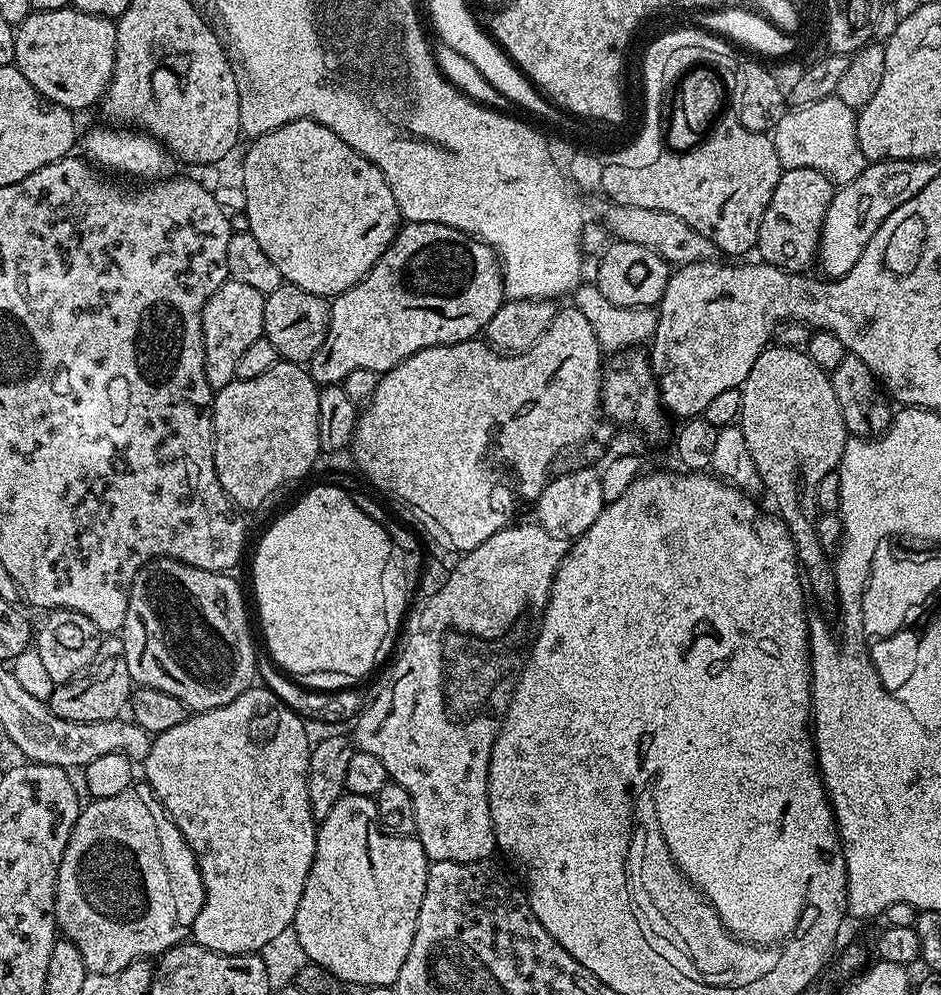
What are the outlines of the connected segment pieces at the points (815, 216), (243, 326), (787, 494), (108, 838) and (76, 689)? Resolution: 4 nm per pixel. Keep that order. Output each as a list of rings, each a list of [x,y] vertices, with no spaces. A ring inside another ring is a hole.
[[[789,168],[781,171],[778,186],[774,186],[774,194],[770,194],[770,206],[766,206],[766,214],[762,214],[762,226],[758,226],[755,251],[760,252],[759,259],[793,274],[803,273],[811,264],[815,265],[820,232],[824,229],[833,191],[832,181],[818,170]]]
[[[231,278],[225,280],[223,286],[214,290],[214,294],[206,302],[202,310],[202,342],[204,343],[204,365],[206,366],[206,378],[213,390],[225,388],[231,380],[236,379],[238,370],[238,358],[250,347],[250,342],[258,342],[258,338],[264,334],[264,297],[265,293],[245,286],[242,282]]]
[[[769,346],[761,352],[760,357],[750,366],[750,374],[745,378],[742,387],[742,410],[738,427],[744,432],[746,444],[753,454],[754,464],[761,475],[765,489],[776,495],[778,515],[792,534],[796,543],[796,553],[801,565],[806,569],[806,584],[824,604],[837,603],[838,591],[836,587],[836,565],[830,559],[823,544],[820,543],[816,532],[816,522],[821,515],[816,501],[818,482],[826,478],[826,474],[837,471],[840,459],[848,445],[850,433],[844,425],[842,410],[838,398],[834,398],[834,386],[831,375],[823,372],[808,356],[807,351],[799,348],[782,348]]]
[[[132,787],[122,790],[122,794],[114,794],[114,798],[89,799],[81,807],[80,817],[70,834],[70,842],[62,854],[62,862],[56,875],[56,926],[62,933],[63,939],[74,942],[82,954],[82,962],[88,967],[89,973],[116,977],[119,972],[126,970],[135,960],[156,958],[175,948],[172,940],[172,896],[168,896],[168,876],[164,876],[164,864],[160,864],[160,848],[156,848],[156,828],[152,824],[152,816],[148,816],[148,808],[144,799],[135,796]]]
[[[104,638],[100,642],[99,655],[82,676],[57,687],[50,696],[52,713],[70,722],[102,722],[115,720],[129,707],[134,691],[130,670],[126,666],[124,641],[120,638]]]

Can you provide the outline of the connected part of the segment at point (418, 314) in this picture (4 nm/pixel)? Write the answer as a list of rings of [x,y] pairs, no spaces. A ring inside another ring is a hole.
[[[438,222],[405,223],[392,240],[392,244],[382,254],[382,258],[378,258],[375,266],[357,284],[350,286],[350,290],[346,290],[331,301],[328,313],[328,333],[318,354],[314,354],[314,358],[310,361],[312,380],[316,385],[323,386],[325,384],[343,384],[346,374],[351,374],[353,370],[374,370],[377,374],[383,374],[401,364],[406,358],[410,358],[418,350],[426,350],[430,346],[439,344],[457,344],[463,340],[479,337],[483,333],[484,327],[490,322],[490,318],[494,318],[494,314],[500,309],[500,305],[505,303],[505,300],[502,265],[489,244],[477,240],[475,236],[469,236],[467,232],[460,232],[450,226],[442,226]]]

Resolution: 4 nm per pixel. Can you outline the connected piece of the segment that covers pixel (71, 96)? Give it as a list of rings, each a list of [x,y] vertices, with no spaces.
[[[67,7],[62,10],[46,10],[45,12],[29,12],[28,17],[24,19],[16,28],[16,63],[15,67],[19,68],[20,73],[34,85],[47,100],[53,100],[55,104],[61,104],[63,108],[77,110],[76,108],[88,108],[92,103],[99,101],[104,93],[108,90],[108,85],[112,82],[112,71],[116,61],[116,26],[109,17],[95,16],[79,12],[77,8]]]

